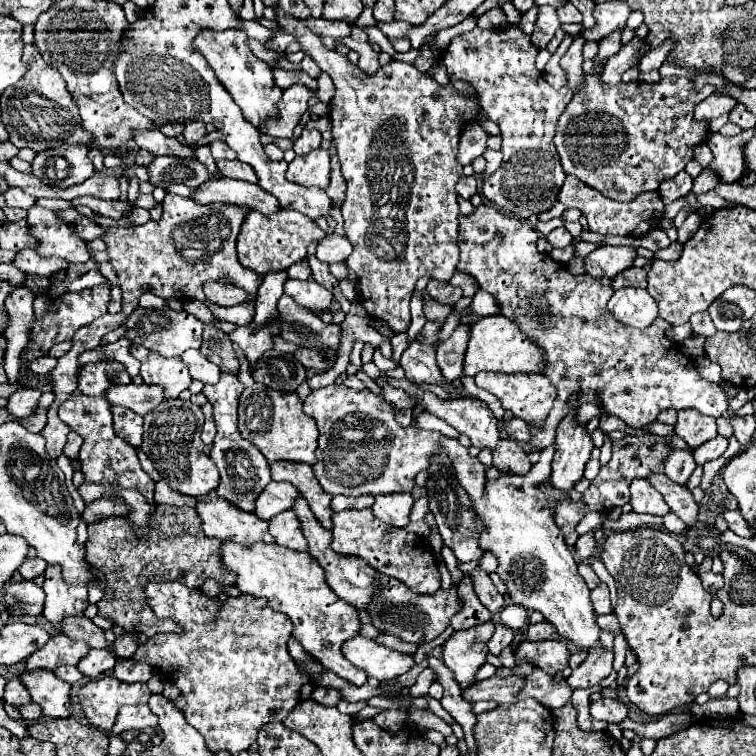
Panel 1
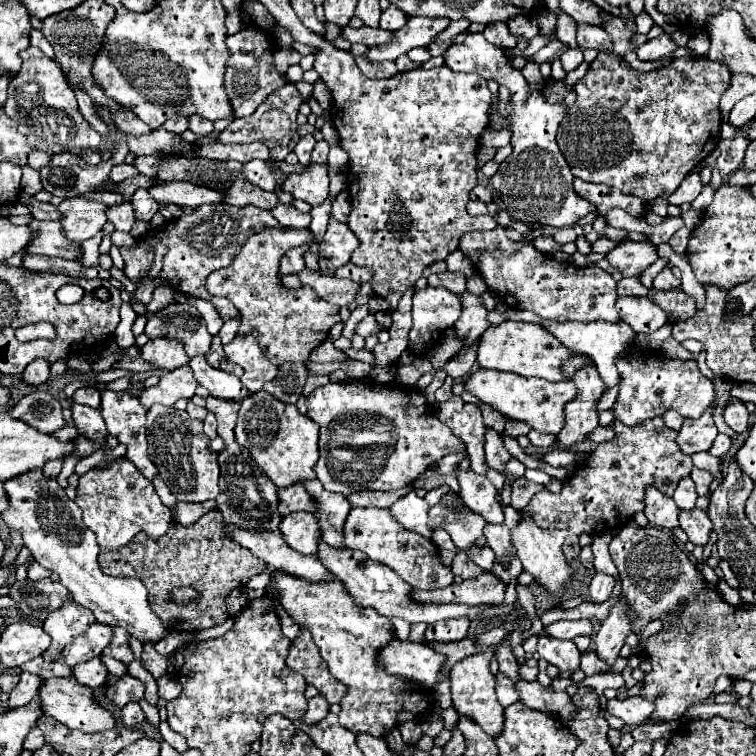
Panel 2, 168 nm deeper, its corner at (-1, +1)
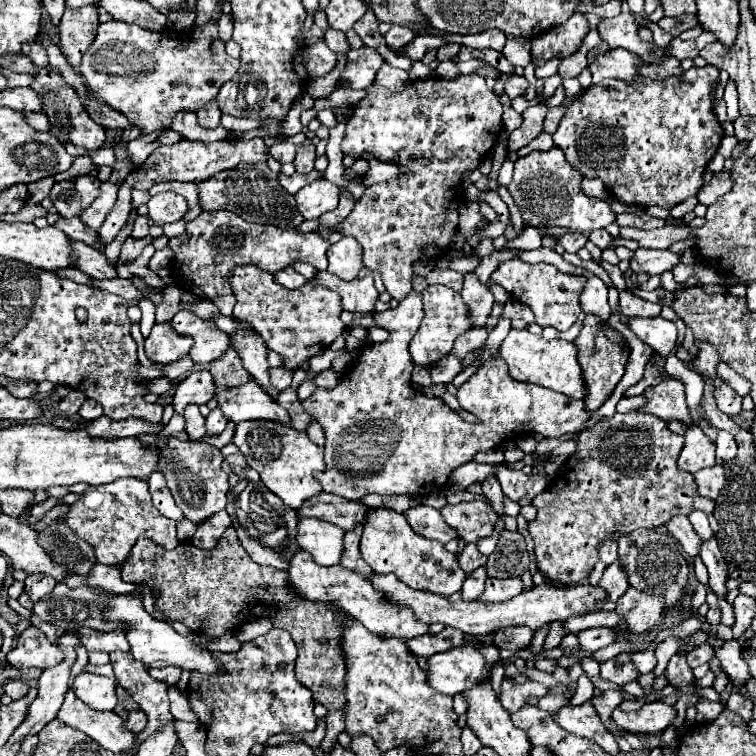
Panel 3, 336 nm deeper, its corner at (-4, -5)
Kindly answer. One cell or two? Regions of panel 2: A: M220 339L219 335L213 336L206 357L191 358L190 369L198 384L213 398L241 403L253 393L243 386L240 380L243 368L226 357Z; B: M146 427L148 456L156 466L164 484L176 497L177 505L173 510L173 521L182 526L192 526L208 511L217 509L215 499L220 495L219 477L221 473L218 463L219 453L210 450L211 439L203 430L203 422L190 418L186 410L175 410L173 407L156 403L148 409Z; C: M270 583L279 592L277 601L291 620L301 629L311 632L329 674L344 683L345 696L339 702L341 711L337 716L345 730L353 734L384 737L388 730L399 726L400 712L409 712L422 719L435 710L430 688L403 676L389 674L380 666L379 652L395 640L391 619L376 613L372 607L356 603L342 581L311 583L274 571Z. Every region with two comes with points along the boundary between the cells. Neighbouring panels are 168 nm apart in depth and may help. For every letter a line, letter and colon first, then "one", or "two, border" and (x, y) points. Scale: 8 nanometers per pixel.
A: two, border (206, 357), (205, 360), (209, 365), (234, 373), (239, 377)
B: two, border (214, 500), (195, 502), (177, 502)
C: one

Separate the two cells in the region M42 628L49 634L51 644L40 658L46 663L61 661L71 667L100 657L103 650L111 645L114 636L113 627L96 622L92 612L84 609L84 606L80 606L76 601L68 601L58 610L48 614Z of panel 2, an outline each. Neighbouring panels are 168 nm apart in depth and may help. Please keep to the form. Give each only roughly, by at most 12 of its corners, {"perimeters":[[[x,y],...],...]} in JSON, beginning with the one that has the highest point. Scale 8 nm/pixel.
{"perimeters":[[[68,601],[48,614],[42,628],[51,644],[40,658],[59,661],[67,645],[94,621],[92,612]],[[94,621],[59,661],[75,667],[100,657],[113,627]]]}

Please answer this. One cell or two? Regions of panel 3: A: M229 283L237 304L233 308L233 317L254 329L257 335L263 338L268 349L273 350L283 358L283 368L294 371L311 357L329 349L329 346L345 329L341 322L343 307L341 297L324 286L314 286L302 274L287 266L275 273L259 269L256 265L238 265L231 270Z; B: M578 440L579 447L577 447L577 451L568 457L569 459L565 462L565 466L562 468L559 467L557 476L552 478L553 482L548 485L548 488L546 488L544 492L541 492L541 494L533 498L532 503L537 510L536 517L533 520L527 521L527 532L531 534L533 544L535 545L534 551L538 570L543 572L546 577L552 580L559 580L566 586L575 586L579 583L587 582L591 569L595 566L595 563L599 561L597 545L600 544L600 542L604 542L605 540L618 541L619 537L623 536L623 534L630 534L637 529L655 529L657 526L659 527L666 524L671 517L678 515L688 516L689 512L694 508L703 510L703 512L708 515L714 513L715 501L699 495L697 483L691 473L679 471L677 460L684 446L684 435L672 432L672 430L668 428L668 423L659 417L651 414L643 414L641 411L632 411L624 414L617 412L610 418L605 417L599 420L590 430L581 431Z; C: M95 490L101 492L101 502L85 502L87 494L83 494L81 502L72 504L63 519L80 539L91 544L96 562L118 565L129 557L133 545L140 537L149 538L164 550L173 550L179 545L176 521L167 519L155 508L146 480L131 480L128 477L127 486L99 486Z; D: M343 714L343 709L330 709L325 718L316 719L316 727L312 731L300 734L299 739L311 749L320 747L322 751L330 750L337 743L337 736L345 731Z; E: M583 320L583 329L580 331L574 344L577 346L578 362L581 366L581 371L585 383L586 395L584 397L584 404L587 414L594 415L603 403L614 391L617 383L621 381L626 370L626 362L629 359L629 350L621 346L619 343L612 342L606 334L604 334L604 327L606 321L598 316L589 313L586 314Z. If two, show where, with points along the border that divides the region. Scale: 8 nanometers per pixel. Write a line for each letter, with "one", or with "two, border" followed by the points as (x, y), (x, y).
A: two, border (274, 273), (273, 277), (288, 288), (297, 288), (308, 281)
B: one
C: one
D: two, border (325, 718), (325, 732), (320, 741), (320, 746)
E: one

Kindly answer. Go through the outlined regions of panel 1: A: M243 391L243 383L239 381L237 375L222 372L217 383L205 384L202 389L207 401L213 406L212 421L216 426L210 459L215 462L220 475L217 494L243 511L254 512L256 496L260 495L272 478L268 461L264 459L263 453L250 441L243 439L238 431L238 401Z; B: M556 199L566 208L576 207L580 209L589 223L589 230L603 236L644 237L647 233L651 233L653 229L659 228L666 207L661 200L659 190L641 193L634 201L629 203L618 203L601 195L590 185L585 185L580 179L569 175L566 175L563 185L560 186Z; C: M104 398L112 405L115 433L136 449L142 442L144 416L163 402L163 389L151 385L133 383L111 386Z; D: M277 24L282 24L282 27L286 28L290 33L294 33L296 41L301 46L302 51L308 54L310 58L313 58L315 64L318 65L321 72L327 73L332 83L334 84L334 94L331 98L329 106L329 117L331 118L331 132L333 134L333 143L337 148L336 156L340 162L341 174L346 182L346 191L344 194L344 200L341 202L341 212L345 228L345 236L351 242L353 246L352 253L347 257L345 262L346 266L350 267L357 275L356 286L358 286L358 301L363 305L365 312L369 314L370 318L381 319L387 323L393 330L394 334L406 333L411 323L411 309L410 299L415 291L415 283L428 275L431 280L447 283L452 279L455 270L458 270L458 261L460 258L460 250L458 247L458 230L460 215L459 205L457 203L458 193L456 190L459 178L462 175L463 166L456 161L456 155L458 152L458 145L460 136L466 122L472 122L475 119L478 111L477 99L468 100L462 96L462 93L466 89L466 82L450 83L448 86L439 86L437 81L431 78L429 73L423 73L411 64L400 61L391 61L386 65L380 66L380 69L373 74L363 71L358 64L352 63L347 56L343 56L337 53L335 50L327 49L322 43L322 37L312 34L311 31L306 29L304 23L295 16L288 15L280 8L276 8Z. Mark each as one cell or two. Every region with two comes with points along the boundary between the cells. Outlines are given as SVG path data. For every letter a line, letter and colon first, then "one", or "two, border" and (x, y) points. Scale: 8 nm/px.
A: one
B: one
C: two, border (112, 406), (120, 405), (143, 416)
D: one

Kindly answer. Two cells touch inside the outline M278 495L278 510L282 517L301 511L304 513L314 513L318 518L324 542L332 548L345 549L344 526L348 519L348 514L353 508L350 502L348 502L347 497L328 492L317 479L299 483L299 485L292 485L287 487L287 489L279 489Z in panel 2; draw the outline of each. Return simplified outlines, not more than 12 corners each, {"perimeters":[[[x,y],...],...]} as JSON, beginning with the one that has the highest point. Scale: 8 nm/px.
{"perimeters":[[[317,479],[303,483],[316,501],[322,539],[345,549],[344,526],[353,506]],[[303,483],[279,489],[279,514],[316,511]]]}

